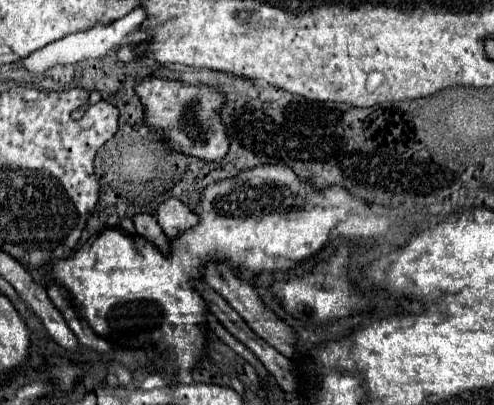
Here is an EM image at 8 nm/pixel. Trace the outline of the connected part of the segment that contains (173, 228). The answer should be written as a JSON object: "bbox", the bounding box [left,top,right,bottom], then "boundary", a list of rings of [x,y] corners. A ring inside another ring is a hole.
{"bbox":[156,199,198,239],"boundary":[[[170,199],[158,207],[156,213],[158,225],[164,229],[168,239],[176,239],[180,233],[198,225],[198,215],[192,213],[184,203],[178,199]]]}

